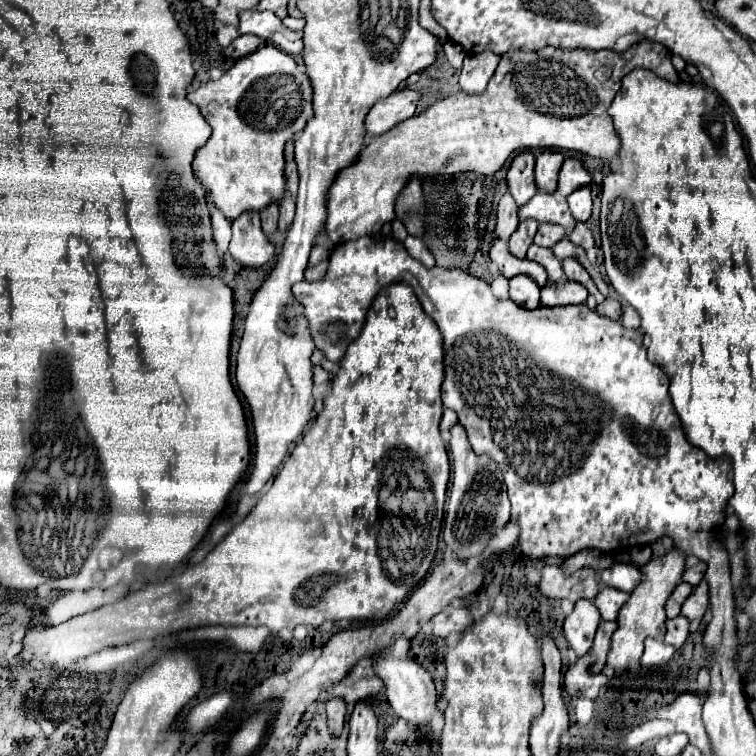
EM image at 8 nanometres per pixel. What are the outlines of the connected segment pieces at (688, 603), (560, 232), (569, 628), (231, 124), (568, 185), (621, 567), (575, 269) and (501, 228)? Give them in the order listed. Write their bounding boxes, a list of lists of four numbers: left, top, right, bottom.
[[681,580,709,620],[535,224,565,248],[563,600,601,656],[187,44,313,218],[555,158,591,196],[601,564,643,592],[563,258,605,302],[495,194,519,240]]

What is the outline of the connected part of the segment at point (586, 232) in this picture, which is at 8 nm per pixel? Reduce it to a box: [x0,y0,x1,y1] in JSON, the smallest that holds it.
[567,222,593,250]

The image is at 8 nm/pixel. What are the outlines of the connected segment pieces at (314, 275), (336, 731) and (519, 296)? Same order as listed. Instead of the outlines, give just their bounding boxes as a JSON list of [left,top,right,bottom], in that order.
[[305,260,329,280],[325,698,347,738],[509,274,539,308]]

